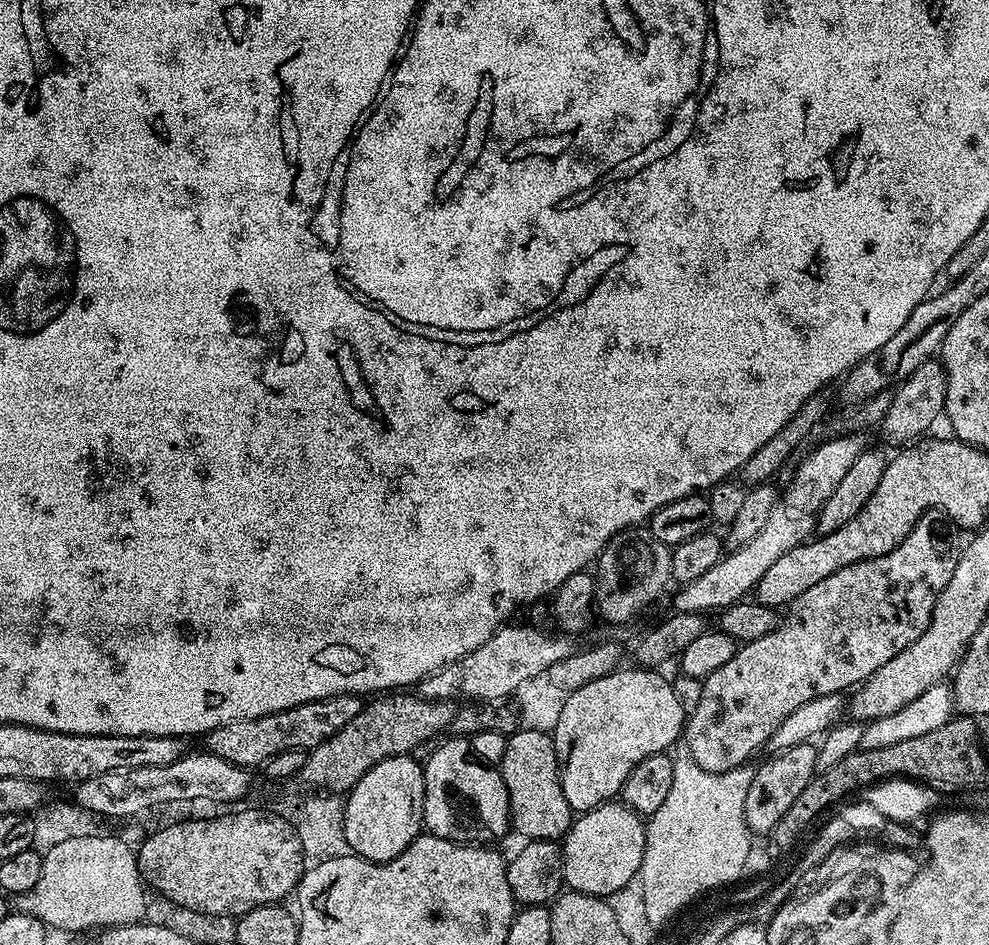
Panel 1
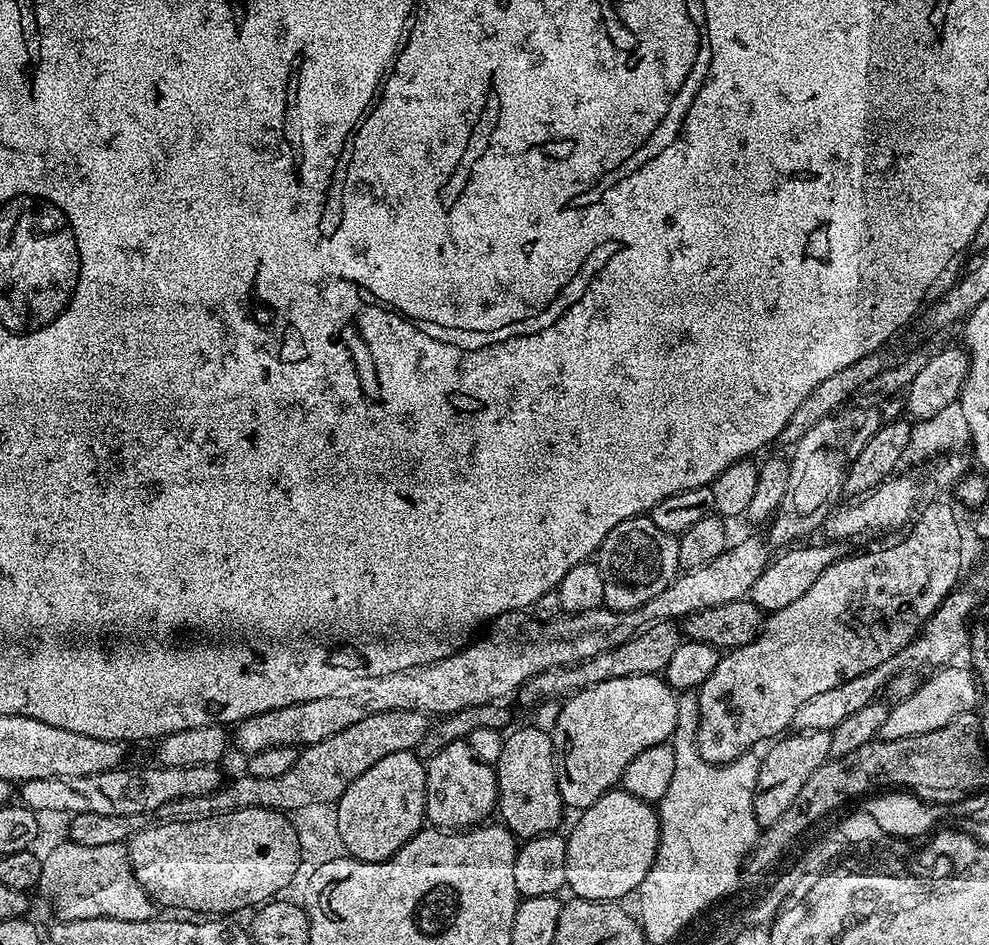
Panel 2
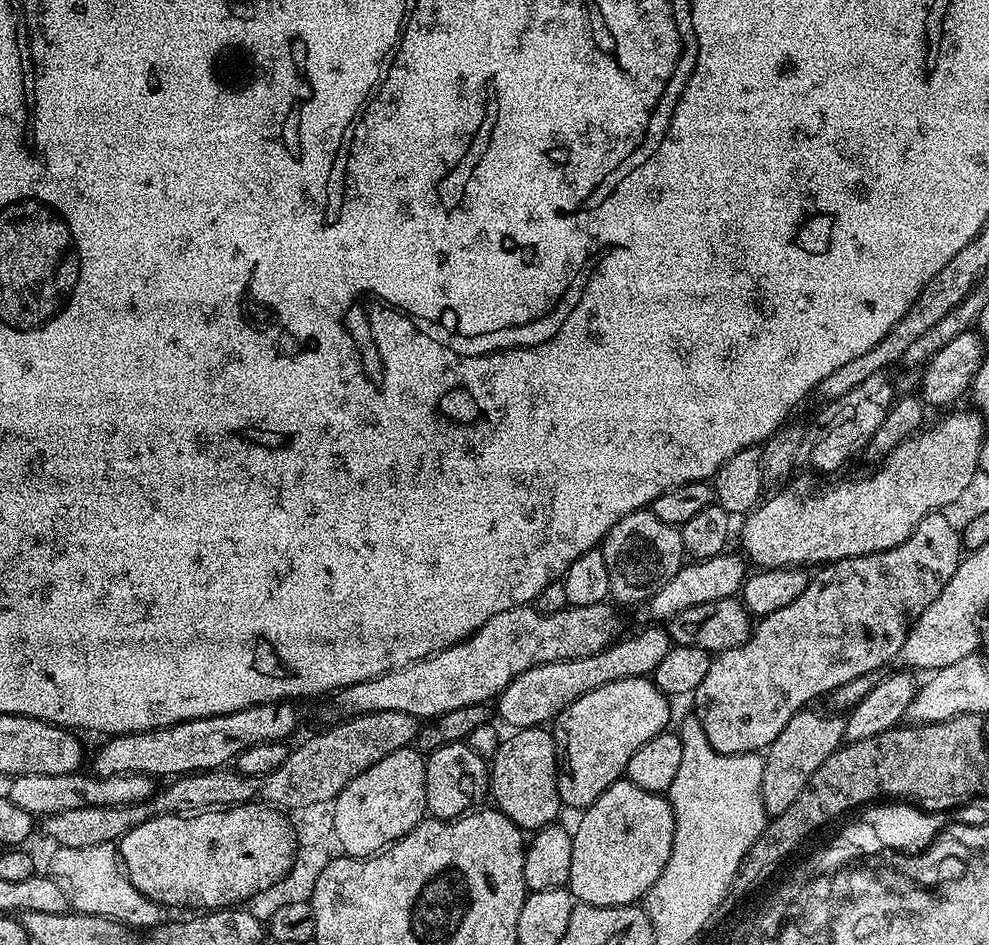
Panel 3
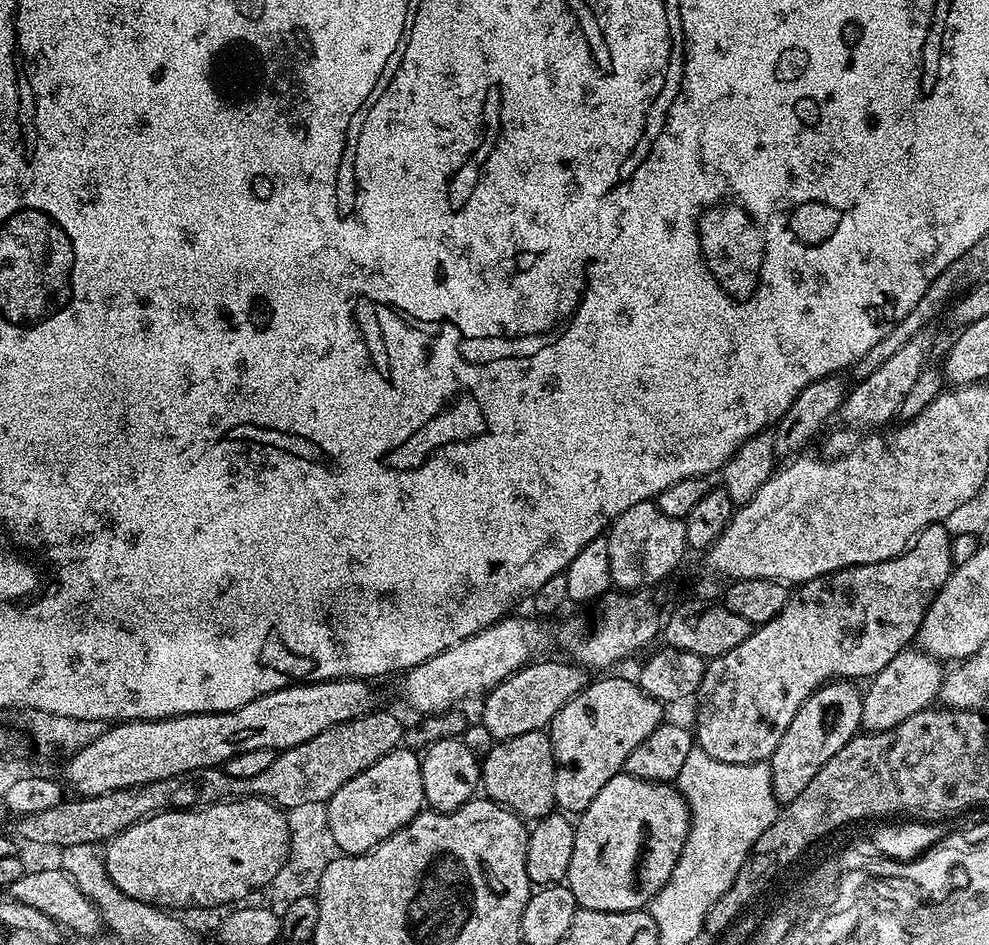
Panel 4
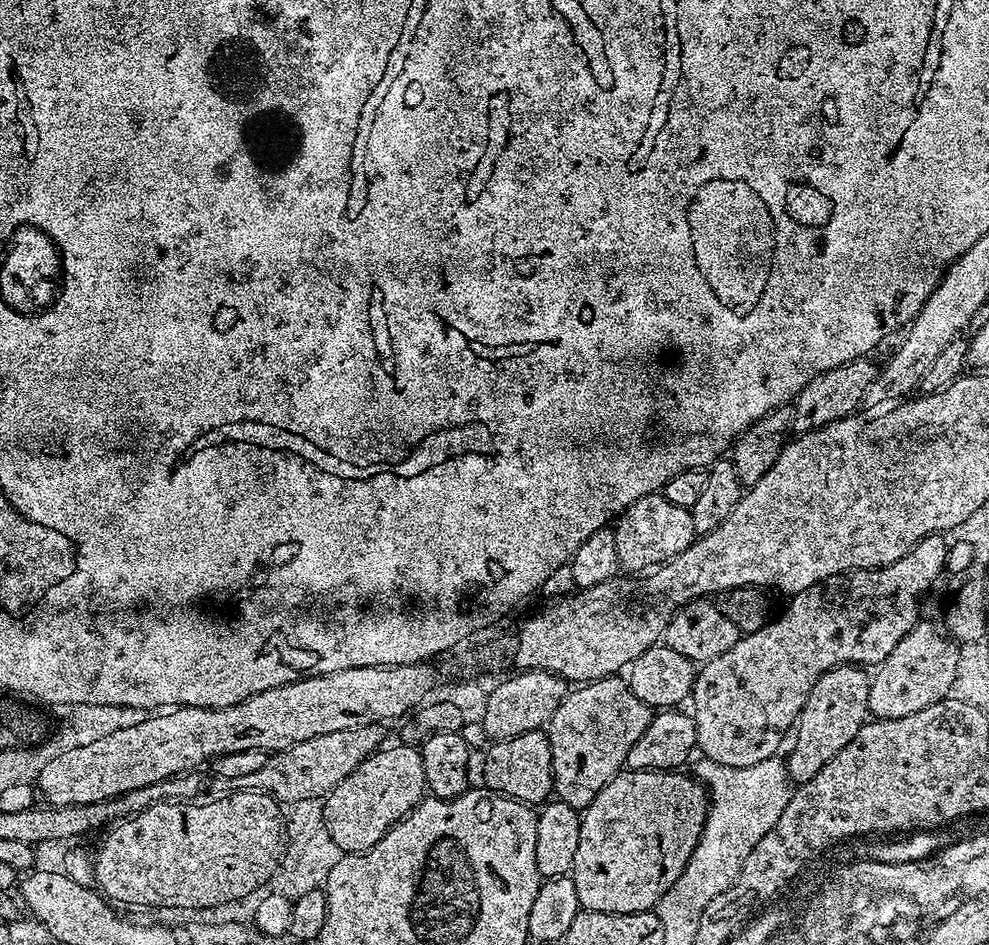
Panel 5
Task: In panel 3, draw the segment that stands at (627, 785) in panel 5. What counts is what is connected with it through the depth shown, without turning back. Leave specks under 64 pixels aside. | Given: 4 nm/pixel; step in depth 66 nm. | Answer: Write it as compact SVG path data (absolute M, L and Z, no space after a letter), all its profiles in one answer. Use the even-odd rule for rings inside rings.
M621 778L615 780L589 808L583 809L581 816L584 817L572 832L568 891L579 903L607 908L643 901L650 886L658 882L674 844L674 814L667 795L642 790L642 786L634 786L627 778Z

